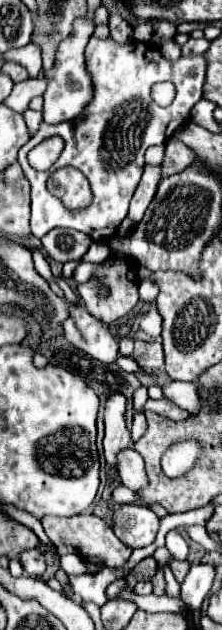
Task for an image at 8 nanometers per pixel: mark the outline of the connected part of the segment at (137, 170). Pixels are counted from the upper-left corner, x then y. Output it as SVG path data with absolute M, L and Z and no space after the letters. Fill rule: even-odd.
M96 36L90 38L86 46L86 70L92 78L92 100L84 108L84 112L70 120L60 122L56 126L42 124L40 132L30 138L18 154L18 162L30 180L32 192L32 216L30 228L32 236L42 238L52 228L72 228L88 234L96 242L102 238L110 238L122 220L128 214L130 198L140 182L142 168L144 168L144 152L148 146L164 144L174 132L190 120L192 106L202 98L202 84L206 72L206 60L202 56L180 58L176 62L168 62L160 50L152 44L144 42L128 42L118 44L114 40L100 40ZM156 82L172 82L176 88L176 98L170 106L160 108L152 96L150 88ZM50 136L62 136L64 150L54 166L46 172L38 172L28 164L28 152ZM64 166L78 168L90 182L92 188L92 202L80 210L68 210L60 198L52 196L46 188L46 180Z

